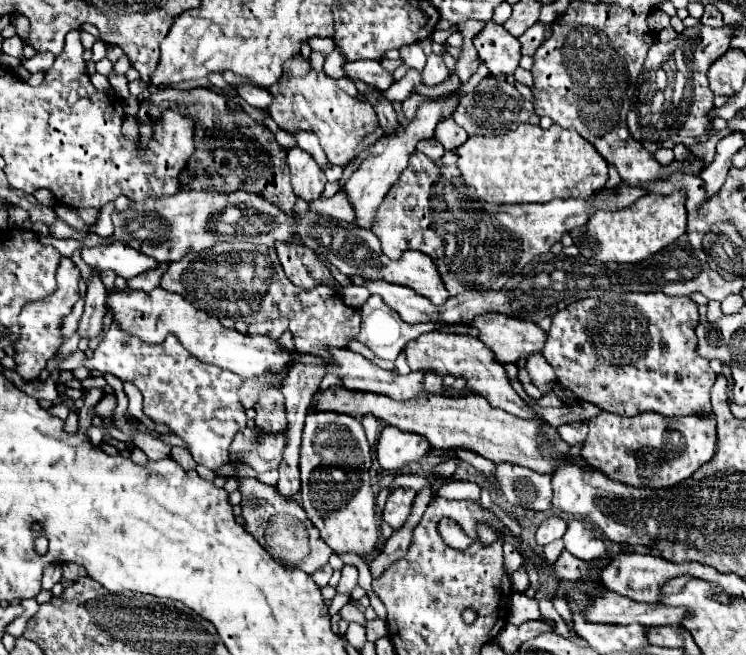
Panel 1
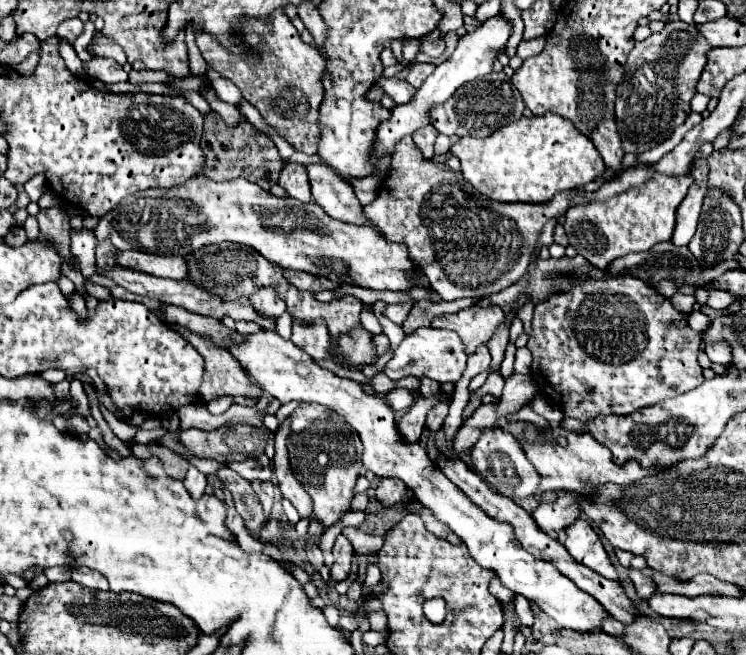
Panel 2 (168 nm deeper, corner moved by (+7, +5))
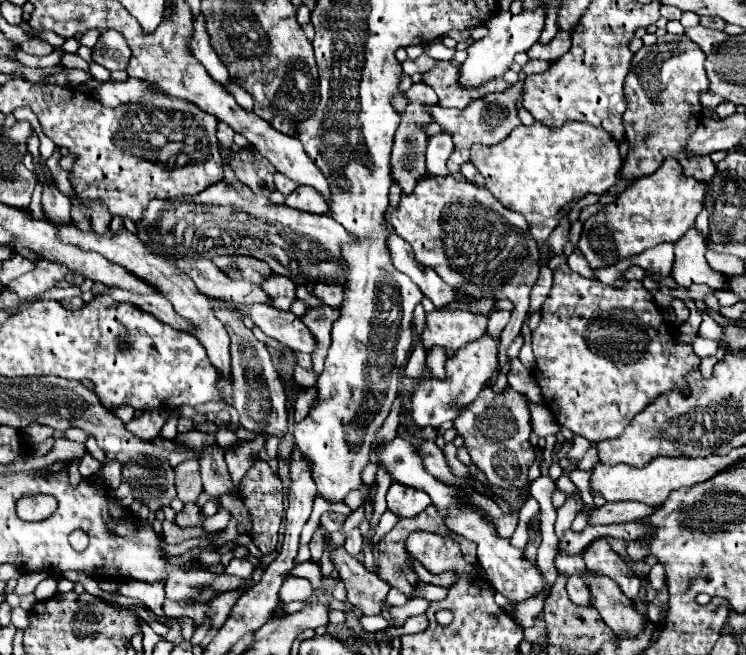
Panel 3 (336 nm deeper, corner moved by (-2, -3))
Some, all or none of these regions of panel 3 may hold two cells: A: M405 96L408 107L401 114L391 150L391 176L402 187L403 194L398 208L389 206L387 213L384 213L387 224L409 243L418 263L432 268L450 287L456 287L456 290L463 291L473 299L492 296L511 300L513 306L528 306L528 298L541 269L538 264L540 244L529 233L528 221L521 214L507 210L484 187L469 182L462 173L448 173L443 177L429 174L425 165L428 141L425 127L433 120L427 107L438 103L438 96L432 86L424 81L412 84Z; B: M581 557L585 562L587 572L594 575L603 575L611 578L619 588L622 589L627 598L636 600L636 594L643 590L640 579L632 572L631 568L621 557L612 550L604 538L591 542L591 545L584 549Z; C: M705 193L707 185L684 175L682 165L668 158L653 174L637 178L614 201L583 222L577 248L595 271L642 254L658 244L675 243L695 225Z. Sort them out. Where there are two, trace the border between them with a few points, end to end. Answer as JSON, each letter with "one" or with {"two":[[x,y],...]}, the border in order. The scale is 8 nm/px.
{"A":{"two":[[428,174],[421,176],[415,182],[410,192],[403,193]]},"B":"one","C":"one"}

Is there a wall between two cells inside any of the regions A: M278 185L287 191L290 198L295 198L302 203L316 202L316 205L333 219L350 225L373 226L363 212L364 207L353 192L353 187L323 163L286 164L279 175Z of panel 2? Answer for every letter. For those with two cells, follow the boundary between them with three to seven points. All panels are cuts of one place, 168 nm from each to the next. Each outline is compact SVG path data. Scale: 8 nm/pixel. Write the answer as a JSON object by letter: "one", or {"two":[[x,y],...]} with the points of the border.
{"A":{"two":[[304,164],[303,168],[306,172],[307,183],[310,186],[310,194],[313,200]]}}

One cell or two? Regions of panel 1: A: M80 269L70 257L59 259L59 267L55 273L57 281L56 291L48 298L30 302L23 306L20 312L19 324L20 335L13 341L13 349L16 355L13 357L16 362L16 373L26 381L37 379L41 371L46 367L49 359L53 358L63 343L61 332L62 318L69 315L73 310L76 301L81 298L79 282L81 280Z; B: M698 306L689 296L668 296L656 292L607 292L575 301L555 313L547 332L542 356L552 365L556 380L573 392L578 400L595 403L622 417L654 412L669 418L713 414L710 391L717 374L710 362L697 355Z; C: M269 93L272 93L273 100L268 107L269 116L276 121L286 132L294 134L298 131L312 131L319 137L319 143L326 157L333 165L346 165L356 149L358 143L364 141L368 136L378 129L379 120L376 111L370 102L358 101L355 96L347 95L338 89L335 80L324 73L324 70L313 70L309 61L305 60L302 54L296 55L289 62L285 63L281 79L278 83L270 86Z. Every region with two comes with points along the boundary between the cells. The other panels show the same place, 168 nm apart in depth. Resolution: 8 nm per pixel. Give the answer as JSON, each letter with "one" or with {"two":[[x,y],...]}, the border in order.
{"A":"one","B":"one","C":"one"}

